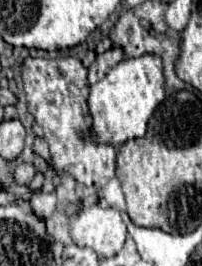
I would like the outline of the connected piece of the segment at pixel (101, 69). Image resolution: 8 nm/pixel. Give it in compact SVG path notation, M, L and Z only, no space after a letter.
M109 49L103 55L97 55L97 59L88 68L88 83L93 85L99 79L103 79L117 63L123 61L123 51L121 49Z

